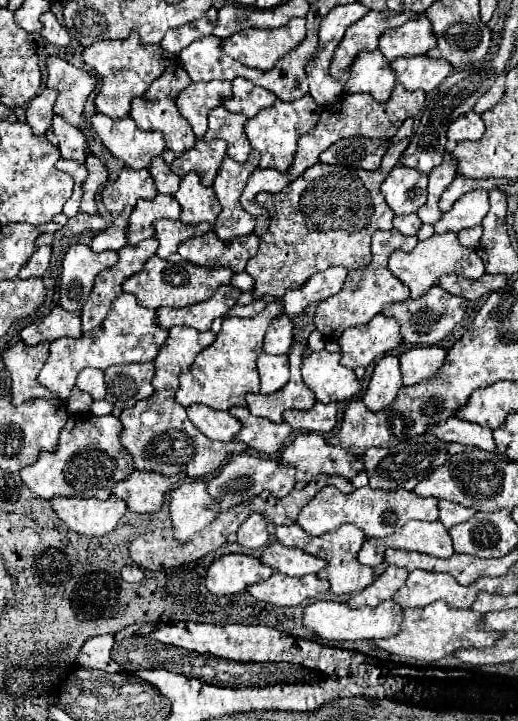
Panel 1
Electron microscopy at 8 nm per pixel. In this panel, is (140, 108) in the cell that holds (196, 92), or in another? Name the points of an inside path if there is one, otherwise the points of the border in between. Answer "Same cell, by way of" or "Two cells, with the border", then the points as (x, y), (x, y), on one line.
Two cells, with the border (192, 82), (177, 95), (176, 104), (179, 113), (189, 122), (193, 133), (198, 138)

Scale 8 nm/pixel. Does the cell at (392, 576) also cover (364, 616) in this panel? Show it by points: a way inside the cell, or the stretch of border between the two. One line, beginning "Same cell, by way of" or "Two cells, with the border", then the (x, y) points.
Two cells, with the border (345, 601), (351, 609), (358, 609), (364, 606), (374, 607), (383, 601), (392, 599)

